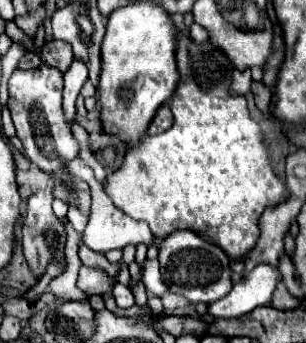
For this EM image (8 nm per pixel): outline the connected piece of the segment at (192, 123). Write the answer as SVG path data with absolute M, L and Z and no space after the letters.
M187 33L177 39L177 67L179 85L169 99L169 107L175 117L173 127L161 135L145 137L139 145L131 147L123 165L109 173L103 187L117 209L131 219L145 221L159 239L165 239L173 231L187 229L201 235L201 239L217 243L217 247L227 251L229 259L241 261L259 239L261 213L267 207L281 203L281 199L287 197L287 187L271 169L259 125L249 117L245 99L229 95L231 61L211 43L193 43Z

